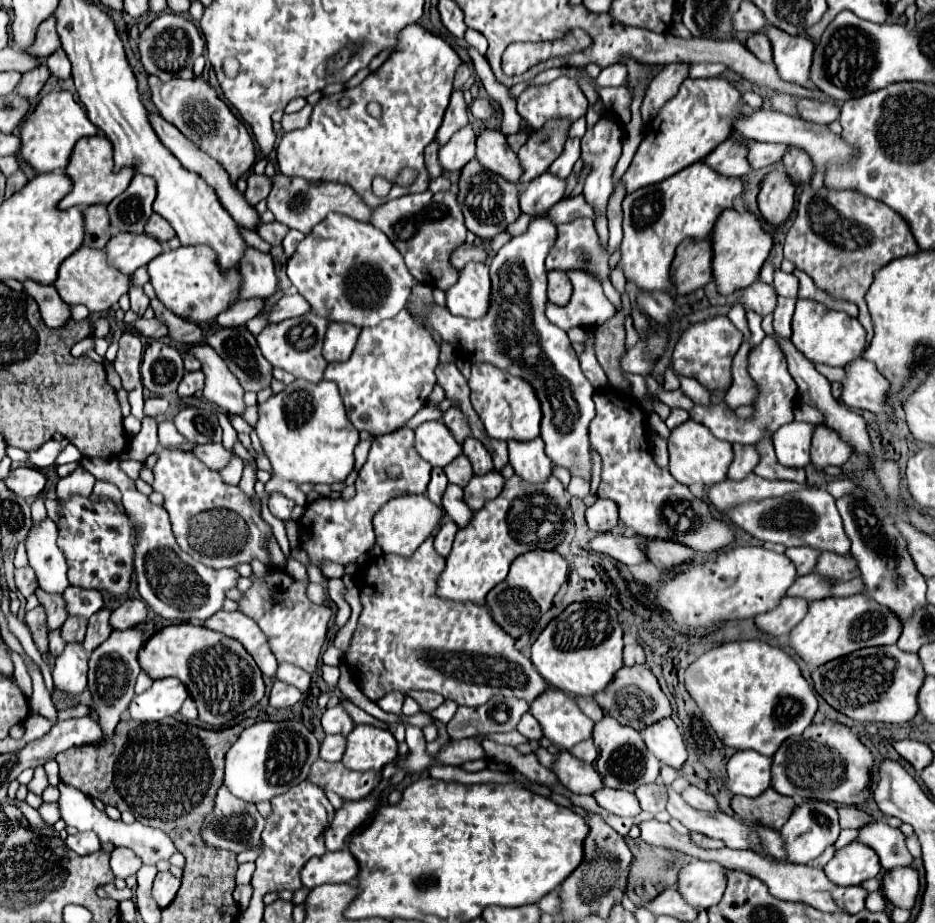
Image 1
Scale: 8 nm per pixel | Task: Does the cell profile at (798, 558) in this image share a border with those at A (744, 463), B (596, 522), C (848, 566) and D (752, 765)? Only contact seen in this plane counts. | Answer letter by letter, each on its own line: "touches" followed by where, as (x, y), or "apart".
A: apart
B: apart
C: touches (816, 561)
D: apart

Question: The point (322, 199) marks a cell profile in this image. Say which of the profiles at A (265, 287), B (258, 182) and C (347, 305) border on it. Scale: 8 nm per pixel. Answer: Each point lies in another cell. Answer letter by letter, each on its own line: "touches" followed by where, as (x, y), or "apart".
A: apart
B: touches (271, 188)
C: touches (341, 214)

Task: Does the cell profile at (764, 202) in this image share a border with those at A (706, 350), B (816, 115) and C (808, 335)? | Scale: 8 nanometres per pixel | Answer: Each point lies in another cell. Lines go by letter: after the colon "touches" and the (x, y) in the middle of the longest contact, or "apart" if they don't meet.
A: apart
B: apart
C: apart

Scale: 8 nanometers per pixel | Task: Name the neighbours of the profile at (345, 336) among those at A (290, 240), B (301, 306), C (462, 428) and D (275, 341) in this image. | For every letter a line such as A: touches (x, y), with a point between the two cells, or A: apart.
A: apart
B: apart
C: apart
D: touches (322, 345)

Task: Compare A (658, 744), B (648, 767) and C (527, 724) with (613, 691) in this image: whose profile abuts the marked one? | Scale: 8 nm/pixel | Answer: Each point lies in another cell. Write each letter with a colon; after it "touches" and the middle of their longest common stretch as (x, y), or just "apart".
A: touches (654, 722)
B: touches (622, 724)
C: apart

